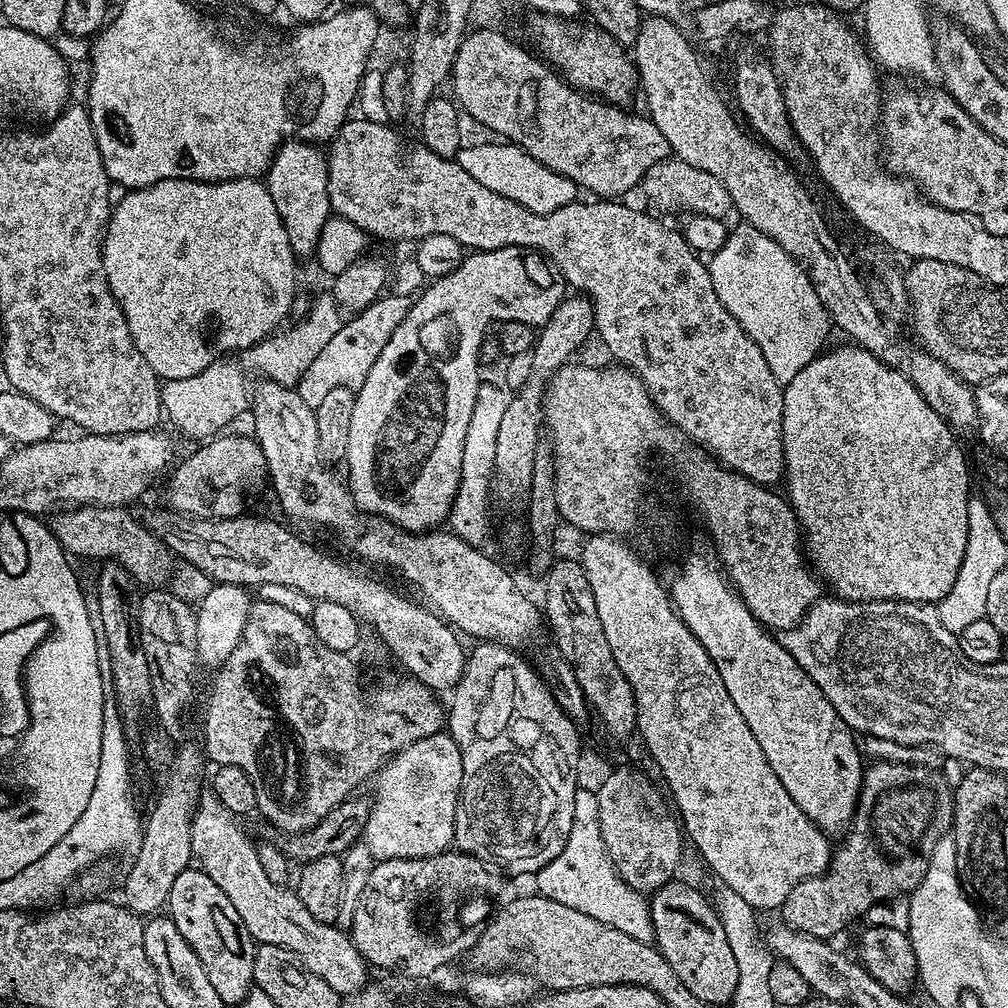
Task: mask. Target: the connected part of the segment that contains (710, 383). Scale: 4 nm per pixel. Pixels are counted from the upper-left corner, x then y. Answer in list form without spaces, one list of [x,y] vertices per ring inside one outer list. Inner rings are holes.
[[[349,118],[344,121],[343,126],[336,131],[335,136],[332,137],[330,143],[326,148],[326,155],[328,158],[328,189],[330,190],[330,206],[332,207],[333,213],[337,217],[342,219],[348,219],[354,224],[354,226],[360,227],[365,234],[369,237],[378,236],[382,240],[412,240],[411,242],[419,242],[422,238],[426,238],[430,234],[450,234],[450,238],[454,238],[460,244],[464,245],[465,249],[468,250],[487,250],[489,248],[530,248],[534,252],[539,252],[541,256],[547,258],[554,265],[555,271],[562,277],[565,285],[569,289],[575,290],[577,293],[583,294],[592,301],[592,322],[594,325],[595,335],[600,335],[602,343],[608,347],[608,352],[613,356],[617,365],[628,368],[632,373],[639,378],[642,383],[646,386],[646,390],[652,396],[652,401],[656,403],[657,408],[664,413],[664,417],[672,423],[673,426],[680,429],[693,444],[697,446],[703,446],[715,459],[719,460],[725,468],[728,468],[731,472],[737,472],[742,474],[746,478],[750,478],[754,482],[763,484],[765,486],[776,486],[776,483],[785,479],[784,475],[784,443],[782,442],[782,402],[784,401],[784,390],[780,383],[774,378],[774,374],[770,374],[770,366],[766,366],[766,358],[762,358],[762,350],[758,350],[756,343],[748,337],[746,330],[742,330],[742,326],[738,326],[738,322],[734,318],[734,314],[730,314],[730,310],[726,310],[726,306],[722,306],[722,302],[718,302],[718,294],[714,294],[714,282],[710,278],[708,273],[707,263],[689,246],[684,237],[683,231],[677,230],[676,232],[672,228],[667,228],[660,220],[655,220],[652,216],[647,216],[644,212],[639,212],[636,208],[631,208],[628,204],[620,204],[624,202],[617,202],[612,198],[596,198],[591,202],[593,204],[580,204],[581,202],[573,202],[562,206],[562,210],[554,210],[550,214],[534,214],[530,210],[526,210],[522,206],[518,206],[516,202],[508,198],[502,198],[502,194],[494,194],[494,190],[490,190],[487,186],[482,186],[482,182],[477,182],[476,179],[470,178],[470,174],[466,174],[466,170],[462,170],[462,166],[455,159],[447,160],[442,158],[438,154],[434,154],[429,148],[423,146],[417,146],[412,148],[408,153],[404,153],[404,144],[400,141],[400,136],[395,132],[391,123],[379,124],[378,122],[368,121],[363,118]]]

